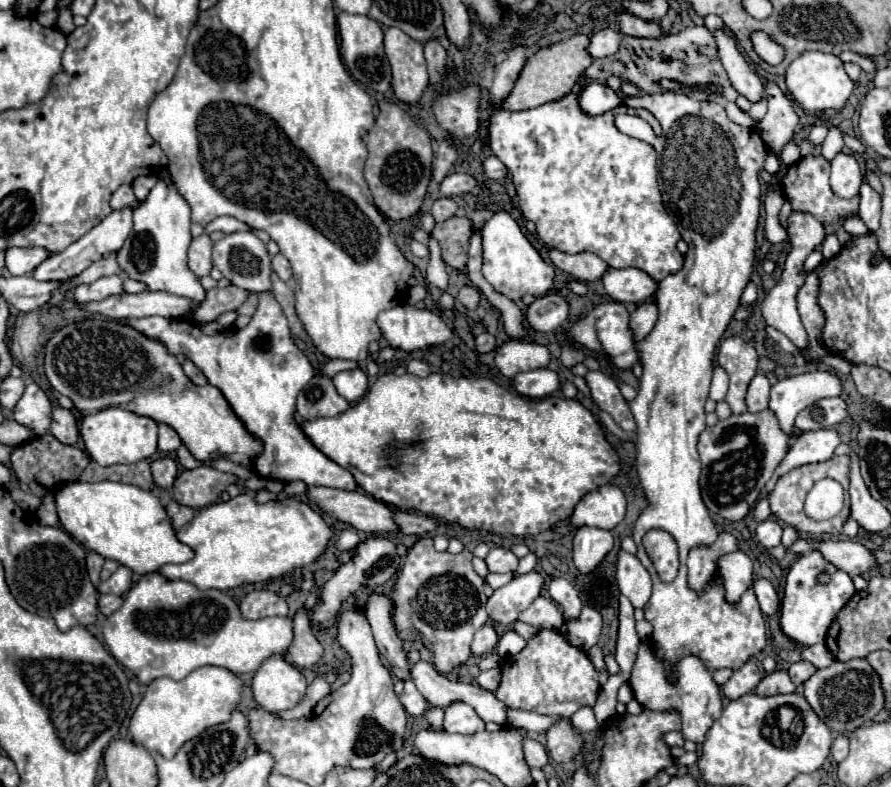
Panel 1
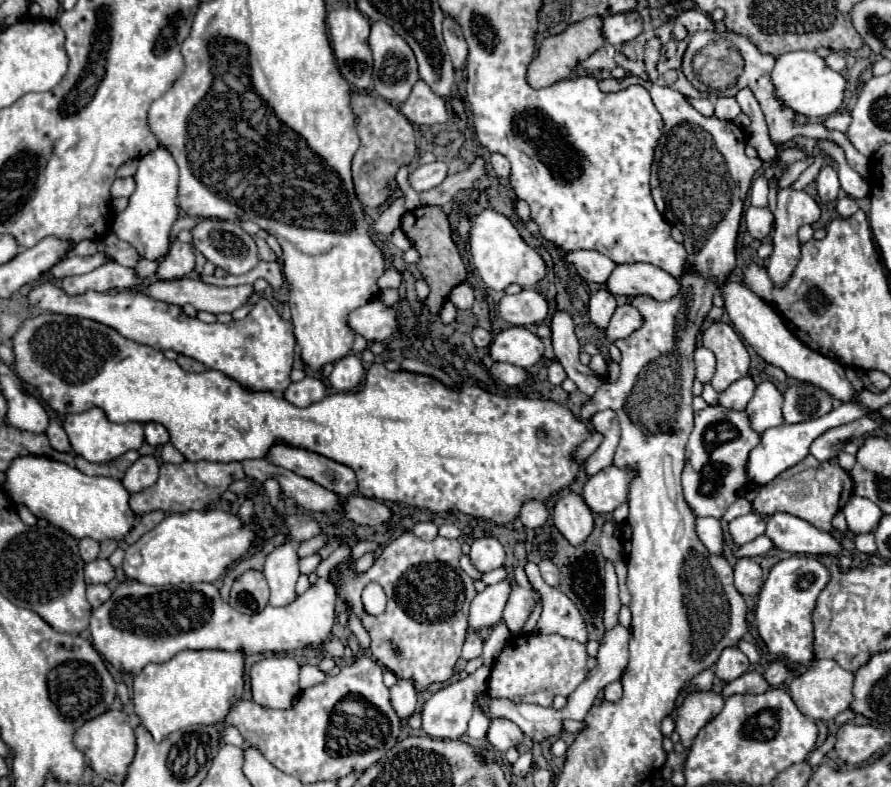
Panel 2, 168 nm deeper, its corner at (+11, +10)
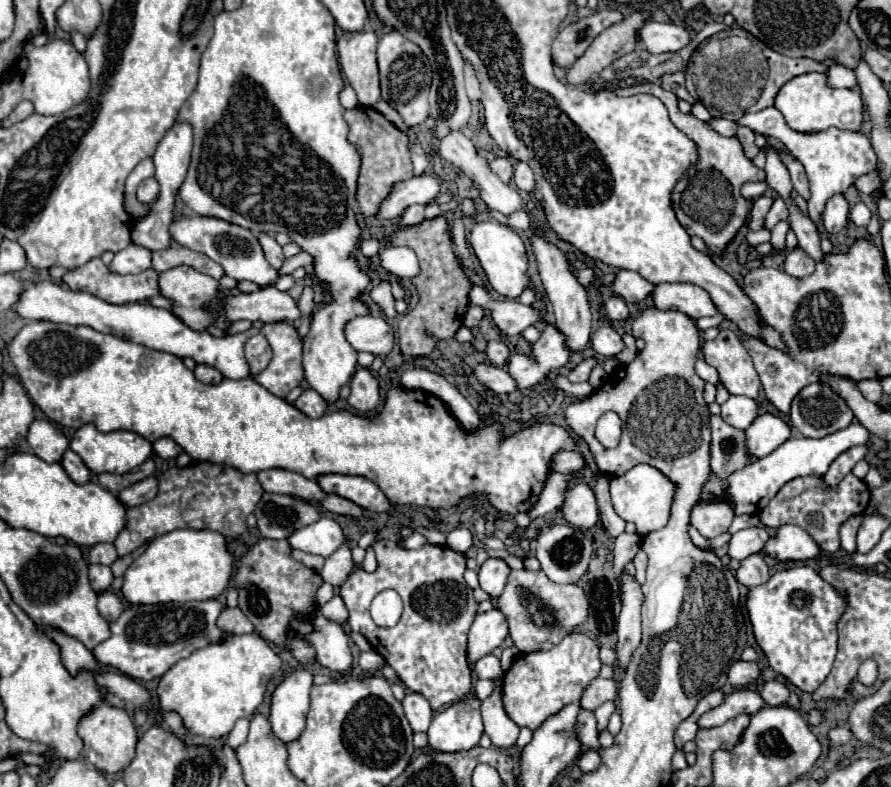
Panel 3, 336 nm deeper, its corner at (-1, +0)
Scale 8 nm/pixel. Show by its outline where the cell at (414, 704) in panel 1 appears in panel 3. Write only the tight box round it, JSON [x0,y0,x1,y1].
[402,692,434,732]

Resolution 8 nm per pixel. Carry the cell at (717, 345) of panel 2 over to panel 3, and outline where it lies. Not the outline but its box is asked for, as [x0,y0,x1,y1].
[702,328,760,400]

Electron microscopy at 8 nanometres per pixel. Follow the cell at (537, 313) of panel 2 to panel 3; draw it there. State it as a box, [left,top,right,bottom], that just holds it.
[470,286,538,336]

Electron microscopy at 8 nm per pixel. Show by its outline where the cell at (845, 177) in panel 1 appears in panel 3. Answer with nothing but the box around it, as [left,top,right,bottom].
[822,194,848,234]

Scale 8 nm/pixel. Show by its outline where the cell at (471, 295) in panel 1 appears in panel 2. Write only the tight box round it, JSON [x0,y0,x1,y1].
[448,282,474,310]

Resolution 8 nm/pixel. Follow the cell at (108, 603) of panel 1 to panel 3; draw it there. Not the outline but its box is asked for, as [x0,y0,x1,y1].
[98,592,124,622]

